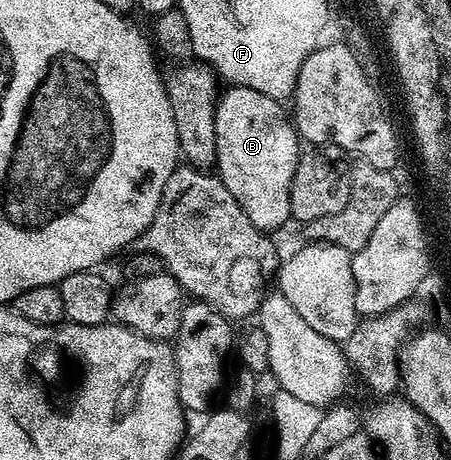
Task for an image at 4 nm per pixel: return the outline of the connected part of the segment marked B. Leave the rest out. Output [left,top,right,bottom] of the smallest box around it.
[216,86,300,234]

